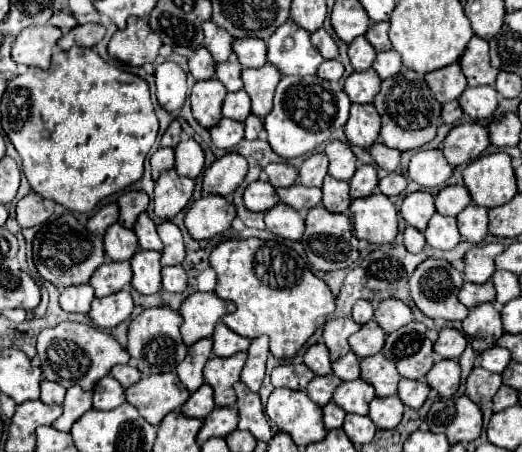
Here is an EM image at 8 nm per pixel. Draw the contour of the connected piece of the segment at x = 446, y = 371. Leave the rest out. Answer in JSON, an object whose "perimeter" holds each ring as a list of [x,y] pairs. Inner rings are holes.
{"perimeter":[[[439,360],[427,374],[427,384],[435,388],[443,398],[449,398],[457,392],[461,382],[461,368],[455,360]]]}

